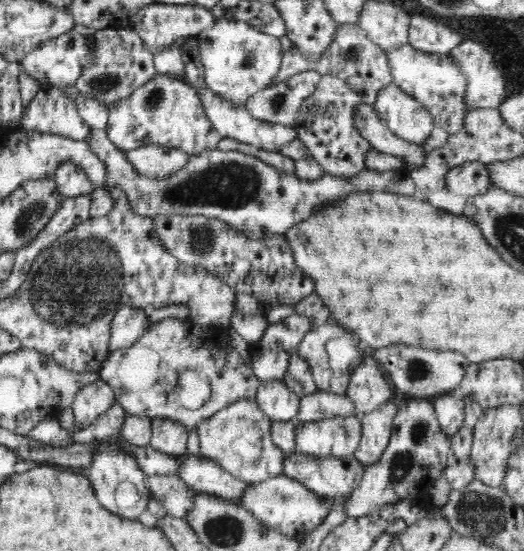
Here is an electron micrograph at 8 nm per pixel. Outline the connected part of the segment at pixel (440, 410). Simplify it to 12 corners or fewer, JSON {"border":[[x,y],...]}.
{"border":[[459,393],[434,400],[441,429],[448,435],[462,428],[465,400]]}

